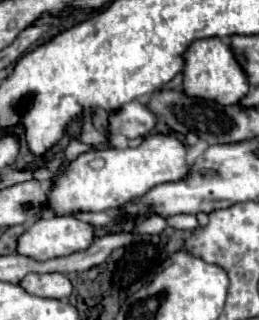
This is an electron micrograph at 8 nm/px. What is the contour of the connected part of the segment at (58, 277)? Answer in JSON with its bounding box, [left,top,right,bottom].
[22,273,72,299]

